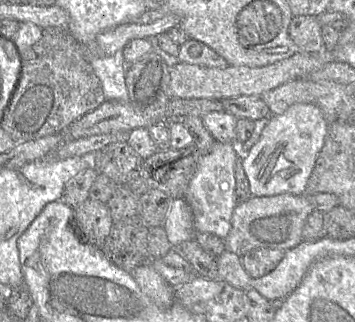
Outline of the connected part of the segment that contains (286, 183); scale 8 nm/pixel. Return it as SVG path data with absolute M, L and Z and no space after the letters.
M296 103L283 114L270 116L257 143L242 152L240 157L252 195L306 194L308 180L323 148L328 128L321 109L315 104Z

